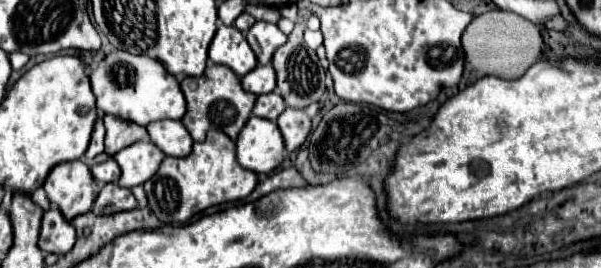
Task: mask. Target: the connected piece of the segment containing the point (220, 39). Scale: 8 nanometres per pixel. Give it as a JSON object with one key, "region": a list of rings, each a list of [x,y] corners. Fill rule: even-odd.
{"region":[[[235,26],[217,28],[209,44],[209,60],[229,66],[239,78],[257,66],[257,58],[253,56],[251,46]]]}

